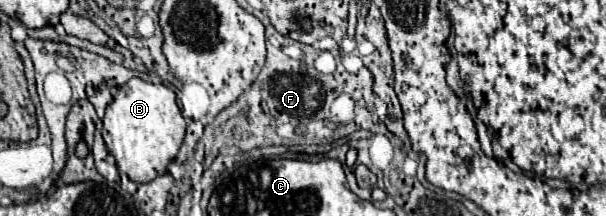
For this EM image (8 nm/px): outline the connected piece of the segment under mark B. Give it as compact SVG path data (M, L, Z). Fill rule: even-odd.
M132 78L118 88L102 122L102 138L108 152L116 158L118 170L134 182L150 182L158 174L164 174L166 164L178 154L186 132L186 122L176 104L174 90L140 78Z

